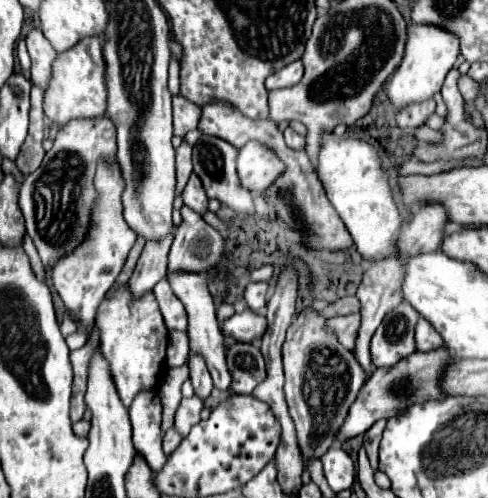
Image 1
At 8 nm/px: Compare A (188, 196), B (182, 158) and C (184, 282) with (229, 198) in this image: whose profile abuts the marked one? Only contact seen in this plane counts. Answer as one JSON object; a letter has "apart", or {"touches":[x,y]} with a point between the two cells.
{"A":{"touches":[201,183]},"B":{"touches":[191,159]},"C":"apart"}

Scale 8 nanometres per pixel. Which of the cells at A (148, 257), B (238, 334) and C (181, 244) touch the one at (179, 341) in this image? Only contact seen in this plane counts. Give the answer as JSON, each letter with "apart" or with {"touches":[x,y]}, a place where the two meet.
{"A":"apart","B":"apart","C":"apart"}

